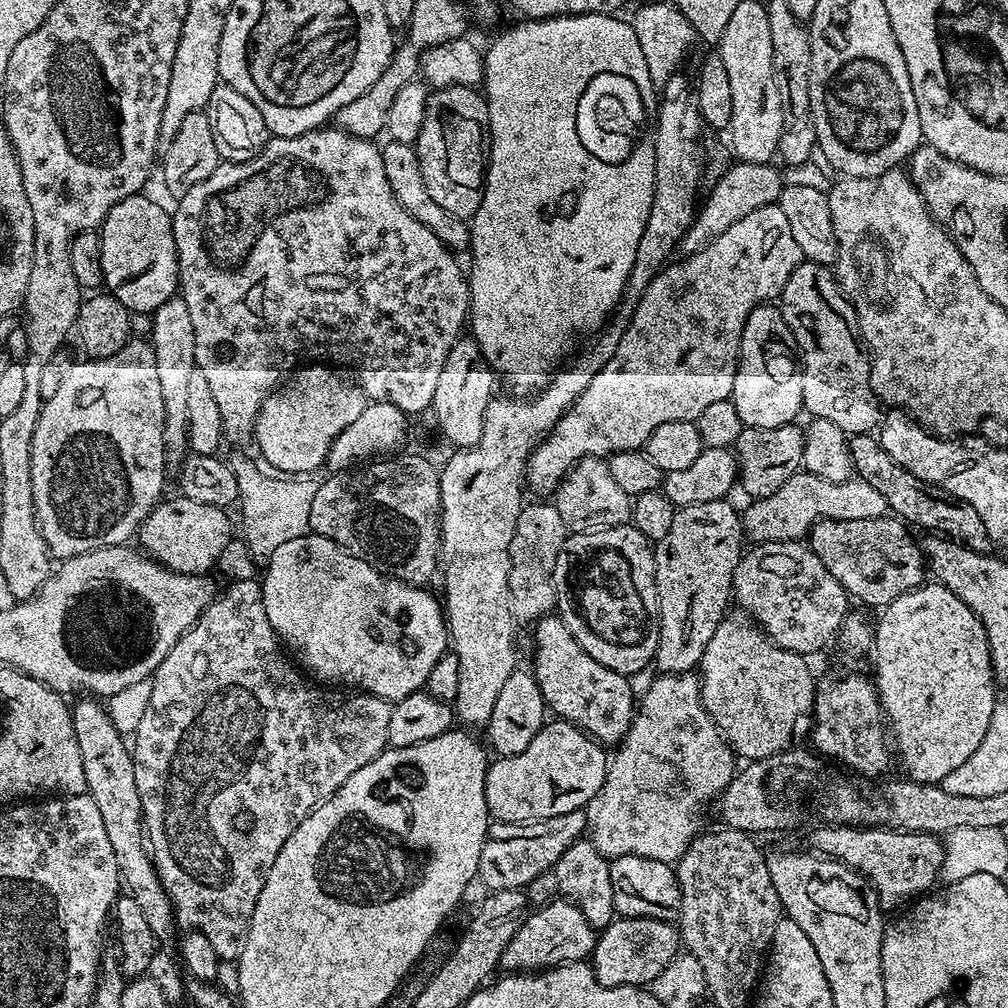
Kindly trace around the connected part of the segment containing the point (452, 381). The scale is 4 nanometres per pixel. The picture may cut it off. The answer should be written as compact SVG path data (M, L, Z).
M461 338L446 354L446 366L438 377L438 387L434 390L431 411L436 419L436 428L453 445L453 449L472 448L482 438L482 426L486 406L494 398L492 392L494 373L486 362L482 350L471 338Z

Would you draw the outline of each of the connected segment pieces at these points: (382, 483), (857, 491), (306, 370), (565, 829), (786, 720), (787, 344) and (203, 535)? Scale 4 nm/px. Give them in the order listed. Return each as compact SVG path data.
M393 454L387 458L377 459L375 462L368 462L363 465L361 472L349 470L329 475L329 480L321 479L318 484L318 492L314 497L310 509L309 529L315 535L330 538L339 548L346 549L354 558L362 558L368 564L373 564L378 571L392 577L393 580L400 580L404 584L417 586L427 585L432 575L437 575L438 561L440 560L440 473L437 465L432 465L424 456L404 456L405 454Z
M803 470L794 473L785 484L778 486L774 494L761 500L752 500L749 505L742 512L742 532L756 544L783 540L803 541L819 520L878 520L888 512L886 498L882 498L882 494L878 494L878 490L872 489L865 480L853 478L841 484L831 484Z
M317 364L301 367L283 387L265 398L256 418L254 444L264 455L263 463L277 473L315 473L315 468L325 467L334 440L360 417L369 403L360 385L339 367Z
M578 811L570 814L558 814L558 818L534 820L530 824L493 823L488 830L489 840L485 842L482 858L478 862L476 874L479 883L484 883L488 887L487 891L489 893L527 889L528 884L534 882L534 878L538 878L538 874L553 871L558 858L562 858L562 854L566 854L566 850L570 850L570 846L574 846L574 842L585 835L590 820L589 817L586 818L584 815L583 811Z
M725 618L714 630L714 638L710 638L698 665L700 697L706 714L737 757L745 756L743 759L748 762L768 762L771 756L788 752L795 736L809 735L818 680L812 677L812 668L801 653L779 648L755 623L747 623Z
M769 302L760 304L750 314L750 318L746 318L746 326L742 330L742 342L740 343L740 363L736 365L736 377L734 378L734 390L731 399L734 407L738 410L738 418L742 418L745 428L777 428L783 424L791 424L797 419L796 415L801 415L804 399L802 398L802 378L804 377L803 367L798 359L796 351L796 339L790 330L790 326L786 326L786 318L780 313L779 307L775 303Z
M183 494L177 495L177 500L167 500L157 504L141 524L139 547L172 572L187 576L211 573L217 567L219 556L234 538L229 513L218 506L206 506L206 502L194 502Z

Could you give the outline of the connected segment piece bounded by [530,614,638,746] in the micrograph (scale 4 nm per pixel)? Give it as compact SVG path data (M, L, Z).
M559 615L543 616L535 621L534 628L536 653L532 656L530 668L551 715L576 725L601 745L619 745L636 717L638 700L635 695L632 697L633 681L602 666L602 662L594 662L594 658L578 646L574 634L566 630L566 622L562 622Z

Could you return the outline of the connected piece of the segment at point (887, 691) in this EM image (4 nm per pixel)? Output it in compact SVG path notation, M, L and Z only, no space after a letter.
M925 582L919 588L915 588L913 592L903 592L898 598L894 598L894 602L887 604L879 616L880 621L877 619L874 624L874 657L876 656L874 683L876 693L880 695L880 707L884 709L884 718L890 729L895 751L896 748L900 751L900 764L904 767L905 774L908 775L905 777L911 783L939 784L942 778L946 778L946 774L950 774L950 770L958 770L958 766L962 766L966 762L966 758L970 758L970 754L974 754L974 750L978 750L982 738L986 738L994 714L994 706L998 703L998 695L996 696L998 685L996 677L992 674L990 642L986 638L986 630L980 619L970 610L970 606L966 606L966 602L962 602L962 598L950 594L947 586L939 582Z

